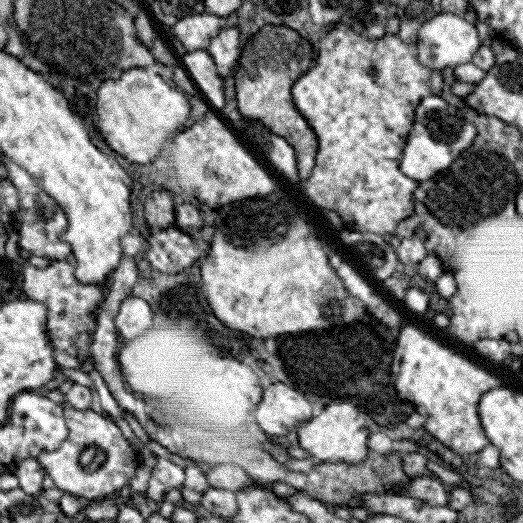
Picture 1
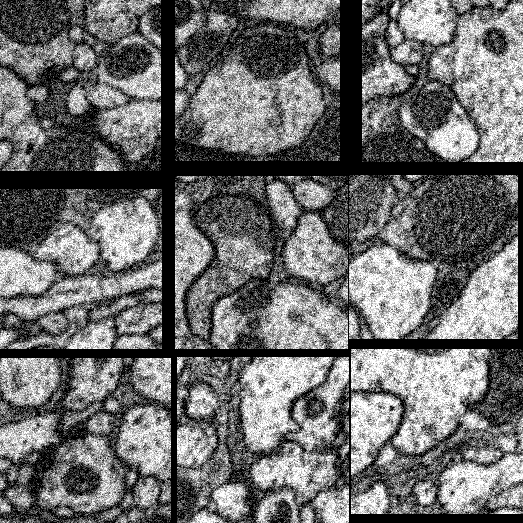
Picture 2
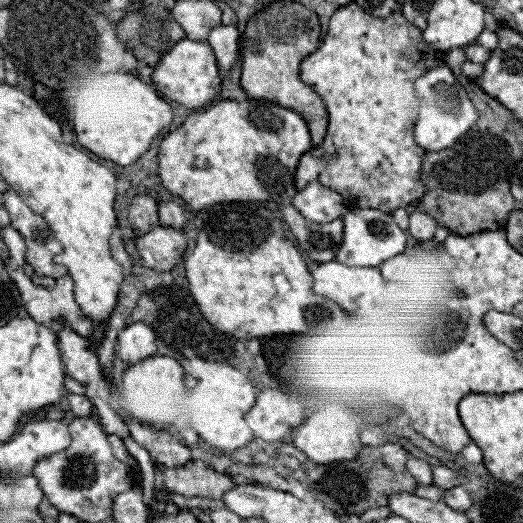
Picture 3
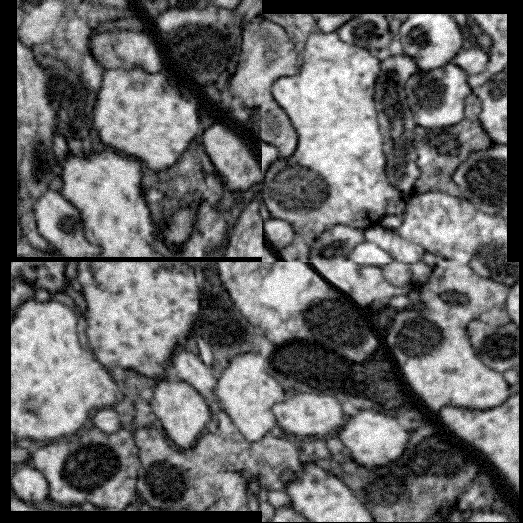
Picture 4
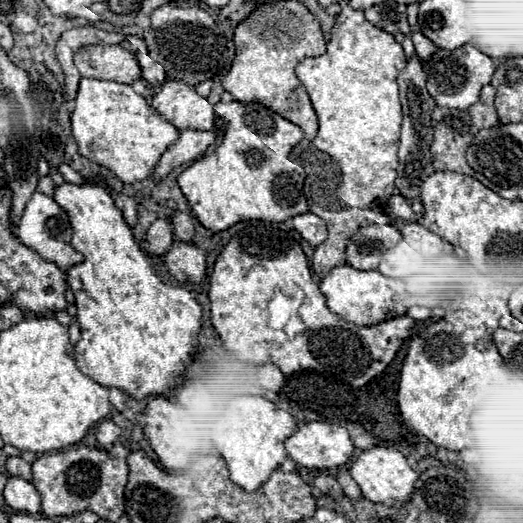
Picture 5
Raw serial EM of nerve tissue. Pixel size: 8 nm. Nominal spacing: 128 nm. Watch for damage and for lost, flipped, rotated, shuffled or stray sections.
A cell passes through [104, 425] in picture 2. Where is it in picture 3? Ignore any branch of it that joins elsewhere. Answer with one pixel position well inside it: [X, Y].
[81, 406]

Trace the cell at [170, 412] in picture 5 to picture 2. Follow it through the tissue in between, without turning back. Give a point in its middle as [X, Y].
[27, 373]

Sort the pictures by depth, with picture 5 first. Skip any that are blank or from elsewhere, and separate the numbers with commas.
5, 4, 3, 1, 2

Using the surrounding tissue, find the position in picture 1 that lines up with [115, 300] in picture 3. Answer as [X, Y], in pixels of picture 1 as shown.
[117, 282]

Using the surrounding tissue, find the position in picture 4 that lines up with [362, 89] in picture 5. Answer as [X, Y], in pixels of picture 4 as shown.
[341, 108]

